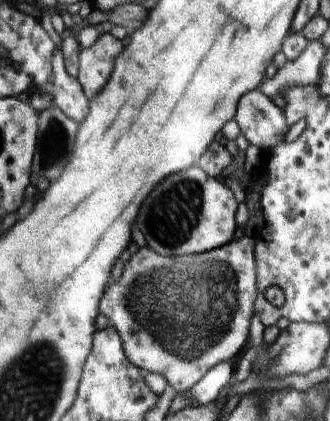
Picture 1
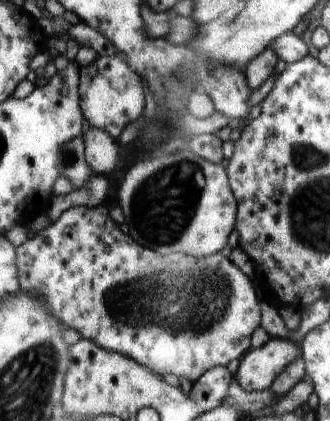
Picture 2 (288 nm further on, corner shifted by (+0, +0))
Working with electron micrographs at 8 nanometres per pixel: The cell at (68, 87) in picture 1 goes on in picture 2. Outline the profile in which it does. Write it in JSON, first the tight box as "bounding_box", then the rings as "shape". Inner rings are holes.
{"bounding_box":[83,128,117,172],"shape":[[[89,128],[83,136],[85,142],[85,162],[95,172],[111,172],[117,166],[117,148],[113,140],[103,132]]]}

